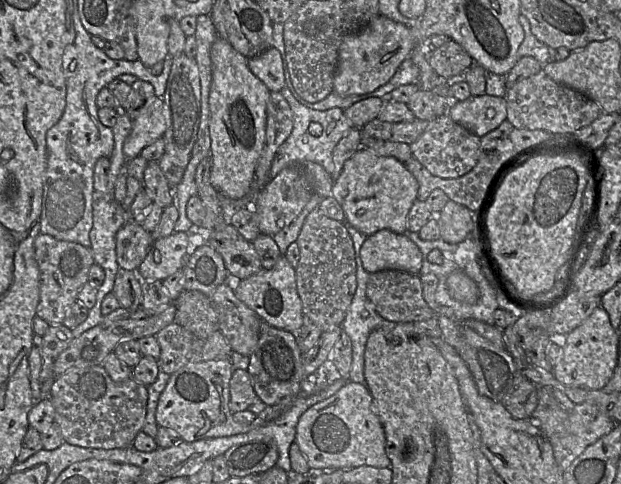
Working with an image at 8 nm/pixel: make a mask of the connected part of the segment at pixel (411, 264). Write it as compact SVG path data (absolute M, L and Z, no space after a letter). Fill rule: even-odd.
M383 229L367 236L360 249L364 269L369 273L384 270L400 270L418 274L422 266L422 254L405 234Z

